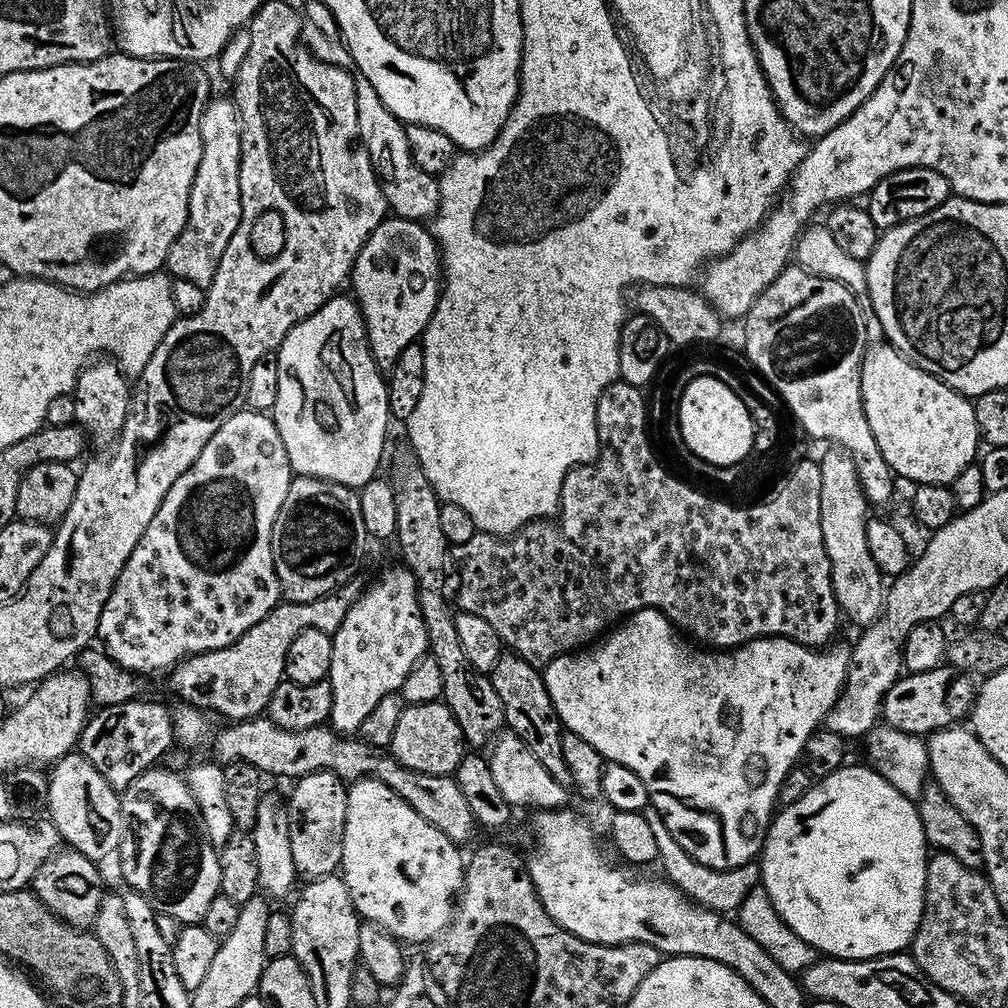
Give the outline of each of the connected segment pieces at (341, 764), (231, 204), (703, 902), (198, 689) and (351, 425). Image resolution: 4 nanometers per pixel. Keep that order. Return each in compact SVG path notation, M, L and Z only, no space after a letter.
M345 738L340 744L336 744L336 752L332 752L332 760L336 760L336 775L341 778L372 777L384 781L400 797L409 804L430 826L442 830L446 838L450 838L457 846L464 843L472 836L474 821L470 805L466 803L466 794L457 786L452 776L427 776L421 772L412 772L409 768L403 768L401 764L383 760L381 753L367 743L352 744L352 740Z
M205 107L199 121L204 149L202 162L192 187L188 203L188 227L176 239L168 255L167 271L176 280L194 282L206 290L212 287L212 279L224 261L226 250L237 239L240 220L245 219L242 198L242 138L244 126L240 123L239 111L227 112L224 108Z
M650 804L651 808L645 811L645 816L650 822L651 829L658 841L660 864L663 865L671 883L684 893L689 900L695 901L705 911L718 912L721 915L737 913L742 902L753 889L759 887L762 880L762 868L759 863L753 862L744 867L735 868L734 871L713 872L716 864L702 866L704 860L696 856L696 852L689 852L676 840L676 832L672 832L672 824L668 824L668 812L660 808L660 804Z
M353 582L343 585L331 592L329 596L318 598L309 604L289 604L284 602L284 612L278 612L276 609L269 614L272 620L268 624L258 622L244 637L238 642L234 642L230 647L217 652L202 653L189 657L183 663L177 665L171 673L172 688L181 696L185 705L192 705L193 708L207 710L209 713L217 712L220 716L225 716L228 722L248 722L253 718L259 717L267 709L269 702L272 701L274 690L285 679L286 669L288 666L288 655L290 654L290 645L288 640L294 642L292 636L298 638L306 630L322 630L328 636L335 637L337 630L346 622L346 614L356 605L362 591L359 583Z
M343 294L328 301L319 308L309 320L303 320L284 340L284 345L278 350L278 402L274 409L274 419L278 426L278 434L282 434L282 446L286 446L286 454L292 463L293 473L297 477L309 480L327 480L330 484L340 484L344 488L362 490L371 480L377 479L376 472L385 463L383 450L386 446L386 426L390 417L388 410L388 389L385 373L374 362L372 347L368 345L368 328L364 324L364 315L360 313L360 305L355 299L348 300Z

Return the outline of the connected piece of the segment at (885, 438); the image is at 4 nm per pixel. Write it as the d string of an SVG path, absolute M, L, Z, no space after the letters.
M871 354L864 358L864 409L870 430L874 430L878 450L882 450L882 458L886 458L901 481L913 480L916 486L955 485L955 480L975 460L977 463L982 448L973 401L907 360L900 358L897 361L897 364L891 364L888 360L875 360Z

